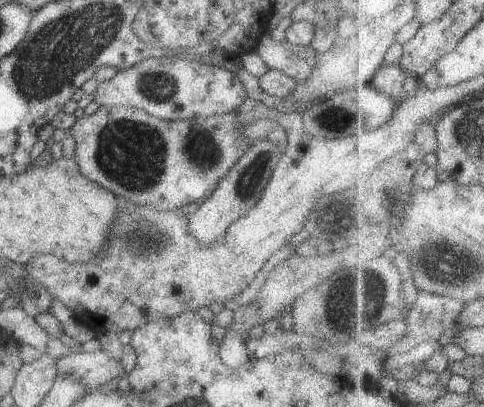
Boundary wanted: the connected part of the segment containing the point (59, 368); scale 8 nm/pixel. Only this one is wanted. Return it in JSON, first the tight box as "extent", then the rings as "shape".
{"extent":[56,348,128,391],"shape":[[[102,348],[96,352],[70,352],[56,359],[56,371],[62,374],[74,374],[88,391],[95,391],[107,381],[127,375],[128,369]]]}

